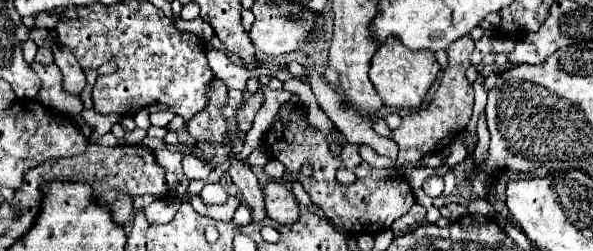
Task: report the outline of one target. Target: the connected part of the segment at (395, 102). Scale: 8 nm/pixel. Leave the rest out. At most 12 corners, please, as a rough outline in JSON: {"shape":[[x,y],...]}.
{"shape":[[387,40],[369,78],[381,100],[417,110],[437,78],[433,52]]}

